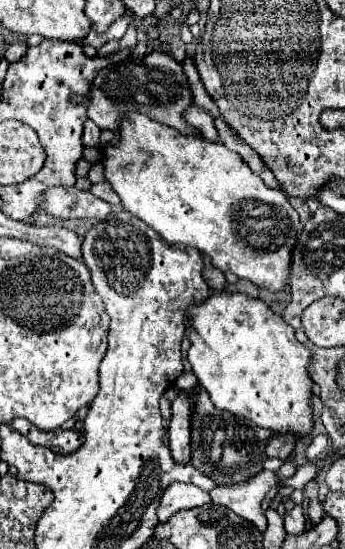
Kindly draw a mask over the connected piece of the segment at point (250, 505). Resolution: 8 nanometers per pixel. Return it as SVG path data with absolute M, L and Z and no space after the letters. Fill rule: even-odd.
M262 470L258 472L258 476L254 476L254 480L246 480L238 486L216 486L210 496L212 502L222 504L238 516L254 522L258 530L264 533L267 519L262 513L262 500L266 498L268 490L278 482L279 478L273 471Z

